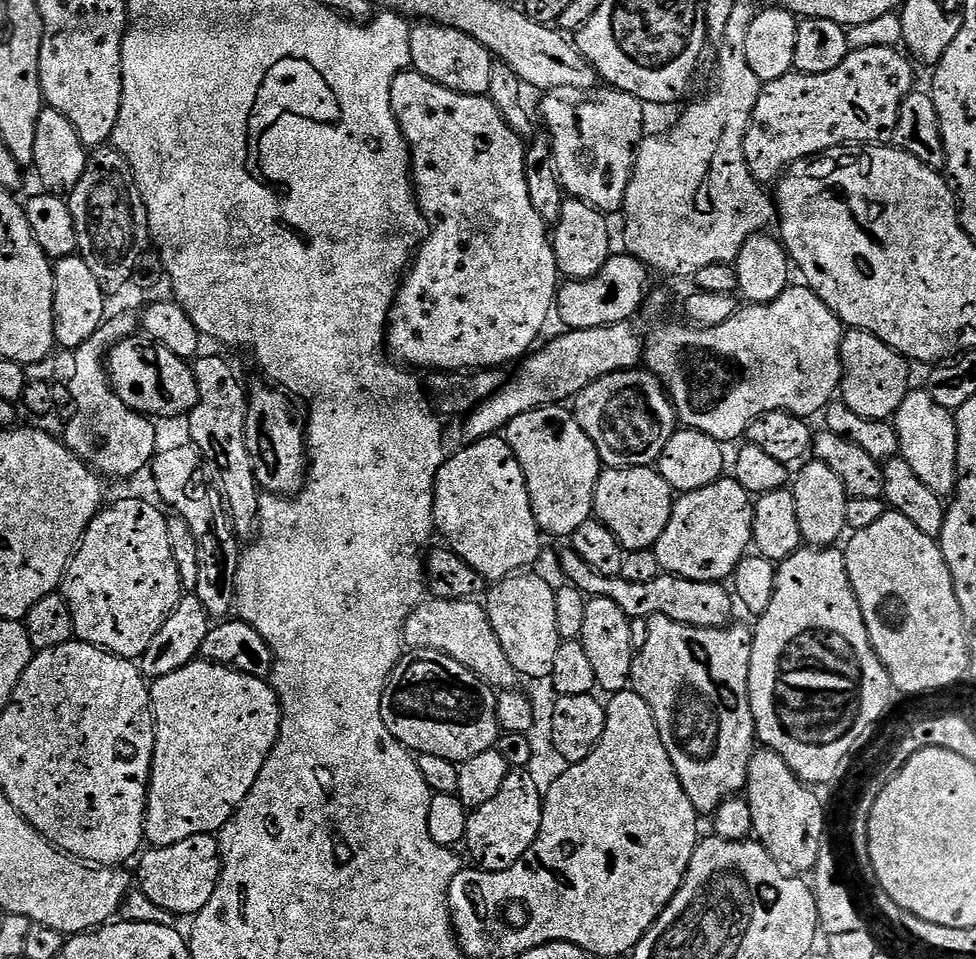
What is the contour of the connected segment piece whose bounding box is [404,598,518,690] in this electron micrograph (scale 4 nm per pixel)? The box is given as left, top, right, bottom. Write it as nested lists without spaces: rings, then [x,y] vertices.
[[[428,598],[417,608],[413,608],[404,623],[405,645],[409,649],[433,648],[445,652],[497,690],[517,687],[516,671],[514,666],[510,666],[510,658],[506,658],[506,650],[502,650],[502,642],[498,642],[498,634],[494,634],[494,626],[490,626],[487,607],[472,598],[443,599]]]

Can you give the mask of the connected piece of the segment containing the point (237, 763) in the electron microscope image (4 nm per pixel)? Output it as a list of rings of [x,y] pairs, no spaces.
[[[203,658],[182,666],[182,670],[174,670],[174,674],[155,677],[150,691],[156,741],[152,776],[148,780],[144,839],[151,847],[161,848],[174,846],[174,842],[182,842],[182,838],[219,833],[246,794],[250,794],[270,750],[280,737],[280,700],[267,679]]]

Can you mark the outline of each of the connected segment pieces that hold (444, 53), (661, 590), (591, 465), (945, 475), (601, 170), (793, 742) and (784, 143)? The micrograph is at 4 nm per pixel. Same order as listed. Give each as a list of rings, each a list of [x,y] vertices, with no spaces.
[[[424,22],[416,27],[410,31],[411,67],[415,71],[438,82],[438,86],[446,86],[446,90],[454,90],[458,94],[488,95],[494,57],[486,46],[482,46],[482,42],[470,38],[470,34],[457,28],[447,28],[445,24]]]
[[[564,546],[560,552],[560,568],[573,586],[585,597],[610,598],[622,606],[628,619],[633,622],[647,621],[649,616],[669,616],[674,622],[690,624],[695,628],[722,628],[733,619],[734,596],[723,583],[698,582],[681,576],[662,574],[650,582],[626,582],[619,576],[603,576],[584,562],[571,546]]]
[[[549,406],[535,408],[526,414],[518,414],[518,418],[514,418],[514,422],[508,424],[506,439],[522,466],[522,474],[526,478],[526,486],[530,494],[530,506],[534,510],[534,518],[541,533],[548,535],[549,532],[552,536],[571,538],[574,530],[582,526],[582,522],[593,519],[592,503],[602,465],[594,442],[588,437],[586,430],[582,430],[575,415],[569,409],[567,412],[566,409],[567,407],[564,406]]]
[[[909,390],[902,406],[898,406],[894,427],[900,439],[899,455],[941,498],[948,498],[956,490],[956,467],[958,466],[958,434],[956,417],[949,409],[938,406],[927,390]]]
[[[615,90],[604,91],[608,92],[597,91],[593,100],[580,98],[577,104],[572,100],[563,100],[560,94],[545,95],[540,104],[540,116],[548,127],[546,135],[552,142],[560,185],[565,193],[602,213],[613,214],[624,207],[636,150],[646,132],[646,108],[636,96]]]
[[[802,546],[792,556],[779,561],[776,570],[776,585],[774,586],[774,598],[770,598],[770,606],[758,617],[754,624],[752,634],[752,657],[750,658],[750,674],[748,675],[748,693],[750,694],[750,710],[757,722],[764,720],[780,720],[780,745],[778,751],[780,757],[790,766],[790,770],[803,784],[815,786],[824,780],[833,777],[843,777],[845,771],[852,764],[852,756],[856,756],[868,744],[876,723],[888,712],[892,704],[894,689],[892,679],[886,670],[886,666],[878,658],[874,646],[870,642],[870,634],[866,630],[866,622],[862,618],[862,610],[858,598],[852,589],[852,583],[846,570],[844,553],[839,547],[814,548]]]
[[[874,46],[849,51],[842,66],[834,66],[834,70],[826,70],[826,74],[793,70],[782,78],[767,81],[760,89],[752,121],[744,135],[744,157],[752,177],[761,185],[768,186],[783,176],[789,166],[807,160],[809,156],[818,156],[841,146],[867,146],[891,141],[896,134],[902,102],[914,91],[915,84],[912,83],[916,76],[912,68],[913,61],[899,47]]]

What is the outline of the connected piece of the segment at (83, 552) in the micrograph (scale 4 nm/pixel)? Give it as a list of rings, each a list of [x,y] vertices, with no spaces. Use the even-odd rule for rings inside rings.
[[[120,500],[117,504],[109,503],[90,522],[90,526],[84,531],[84,537],[80,540],[80,546],[76,549],[73,557],[68,562],[68,569],[64,572],[62,594],[70,606],[70,618],[74,618],[75,639],[83,640],[86,644],[92,644],[95,648],[105,648],[106,651],[120,656],[124,660],[139,661],[146,654],[146,646],[154,642],[154,634],[162,630],[162,622],[170,618],[174,606],[178,606],[182,595],[182,585],[178,566],[174,562],[174,550],[170,550],[170,534],[168,533],[168,516],[160,513],[152,504],[144,500]]]

